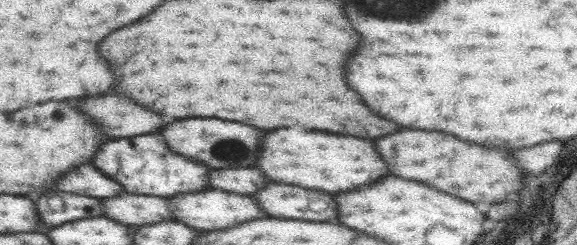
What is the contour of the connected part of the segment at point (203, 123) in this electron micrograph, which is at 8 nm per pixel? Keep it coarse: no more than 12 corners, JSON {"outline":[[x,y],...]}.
{"outline":[[217,119],[161,127],[167,149],[208,169],[251,167],[263,131]]}

